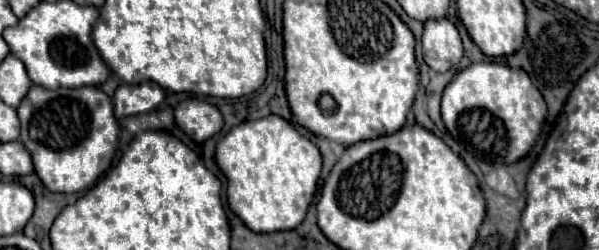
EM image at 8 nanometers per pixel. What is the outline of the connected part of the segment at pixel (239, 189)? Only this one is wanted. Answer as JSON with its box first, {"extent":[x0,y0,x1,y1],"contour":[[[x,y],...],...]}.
{"extent":[216,114,322,232],"contour":[[[276,114],[234,126],[216,144],[216,162],[228,178],[228,206],[252,232],[294,230],[306,216],[322,168],[318,146]]]}

